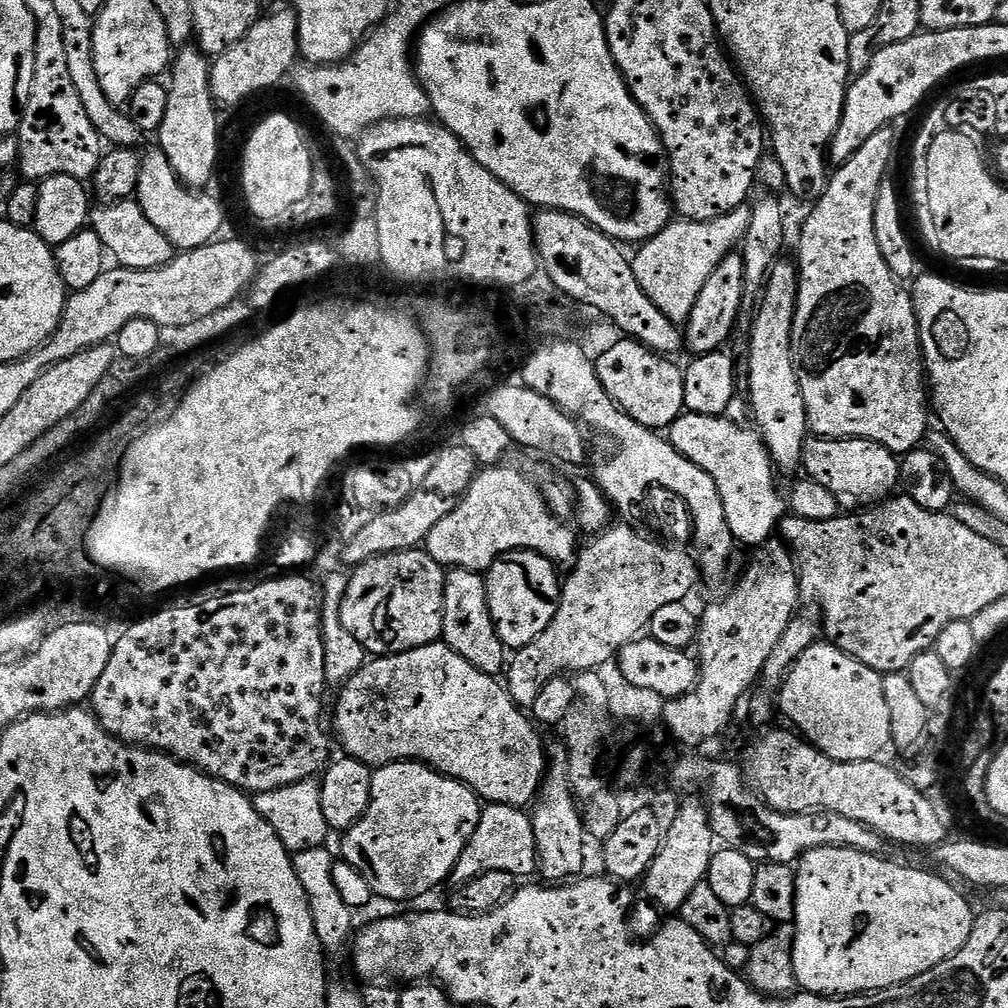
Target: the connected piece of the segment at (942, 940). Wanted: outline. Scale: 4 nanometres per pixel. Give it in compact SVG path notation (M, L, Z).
M819 848L810 850L801 856L796 869L796 905L794 906L794 931L792 934L792 973L796 976L796 983L803 991L812 992L815 996L829 998L843 998L846 996L862 996L873 992L881 992L883 988L893 988L905 984L907 980L918 978L918 974L926 974L934 966L946 962L966 942L972 933L974 911L968 905L968 900L952 884L947 884L940 876L932 872L923 872L920 868L903 868L892 860L884 860L883 855L871 856L853 848Z

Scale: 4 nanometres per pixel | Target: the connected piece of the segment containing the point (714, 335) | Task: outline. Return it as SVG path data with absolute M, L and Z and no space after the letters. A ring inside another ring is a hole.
M733 250L714 266L714 274L702 286L702 294L694 302L686 323L682 328L682 335L687 351L692 351L693 357L705 356L711 352L719 352L725 347L724 343L732 336L736 328L736 319L744 308L744 279L746 270L742 266L739 251Z

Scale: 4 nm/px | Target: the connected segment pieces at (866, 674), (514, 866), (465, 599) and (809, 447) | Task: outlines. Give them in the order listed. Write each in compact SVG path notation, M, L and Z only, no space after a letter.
M817 642L798 658L798 662L784 680L778 693L778 708L784 711L791 727L803 739L807 740L819 750L825 752L832 760L842 762L858 762L859 760L875 760L892 742L890 730L890 709L886 706L886 690L884 676L866 666L856 657L844 652L837 644L831 642Z
M485 803L480 810L478 826L474 826L474 834L470 834L470 842L466 842L458 862L452 867L451 883L469 884L474 878L491 872L505 872L518 878L535 877L538 872L536 839L532 816L526 813L524 808L509 804Z
M449 568L444 574L444 635L443 643L453 648L470 666L482 674L499 677L506 668L506 649L488 605L488 585L479 572L465 568Z
M810 436L804 441L802 466L807 477L826 486L841 499L841 505L860 508L881 503L899 485L900 466L897 455L880 443L868 439L831 440Z

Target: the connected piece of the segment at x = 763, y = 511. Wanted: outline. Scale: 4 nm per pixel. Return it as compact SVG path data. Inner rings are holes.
M685 411L675 422L666 430L666 439L694 466L702 466L714 482L718 482L718 494L722 494L722 506L726 506L726 522L730 522L730 530L734 538L741 544L752 544L760 546L765 543L764 537L764 516L773 522L779 521L782 516L780 512L780 500L776 497L776 492L770 485L764 484L764 460L766 464L766 449L764 440L755 427L748 426L743 428L740 424L728 420L724 416L703 416Z

